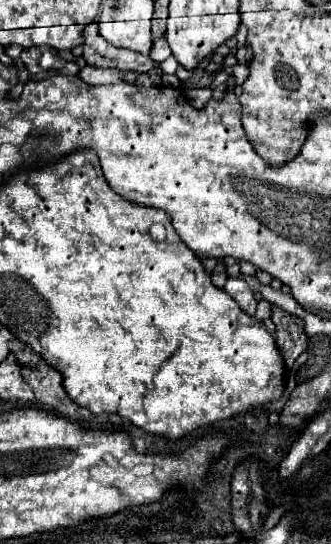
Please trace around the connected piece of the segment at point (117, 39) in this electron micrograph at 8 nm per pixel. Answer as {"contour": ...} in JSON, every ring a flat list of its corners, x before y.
{"contour":[[127,21,127,23,99,23,99,33,117,47,139,51,149,55,153,49,151,21]]}

